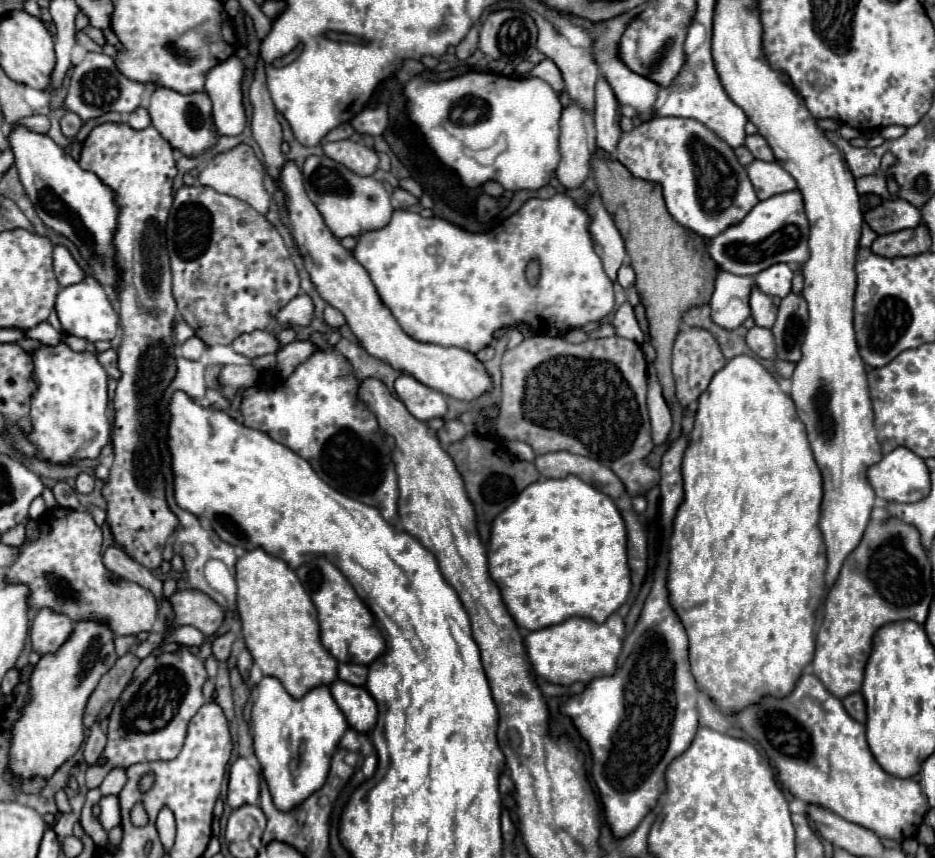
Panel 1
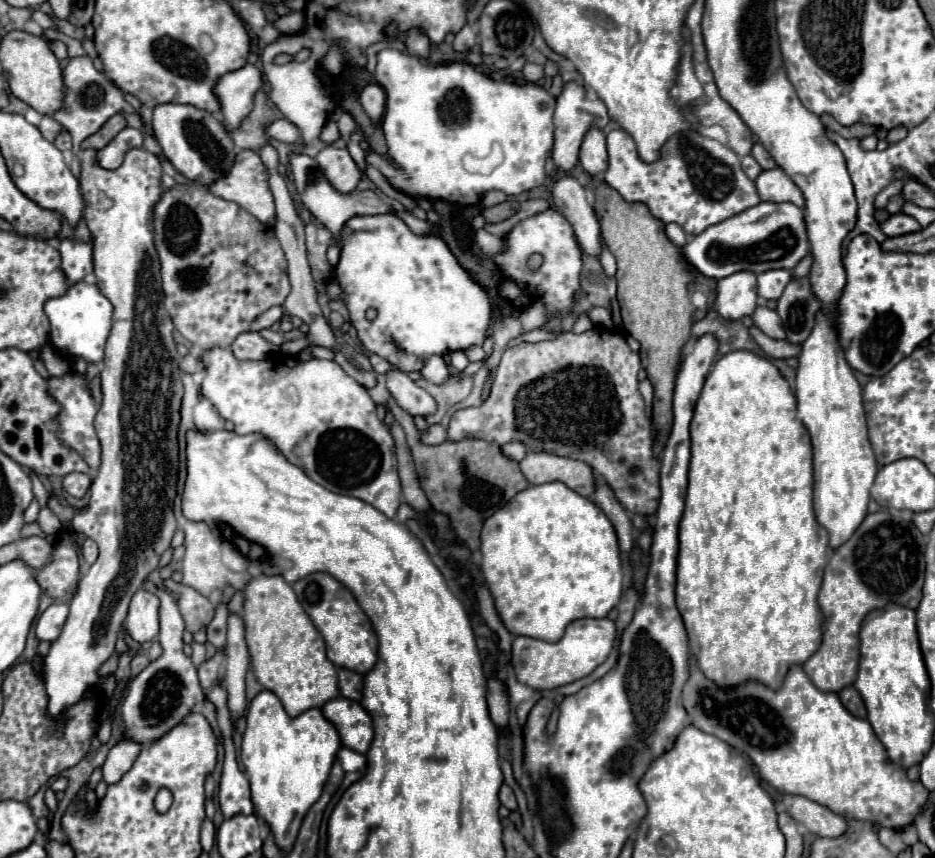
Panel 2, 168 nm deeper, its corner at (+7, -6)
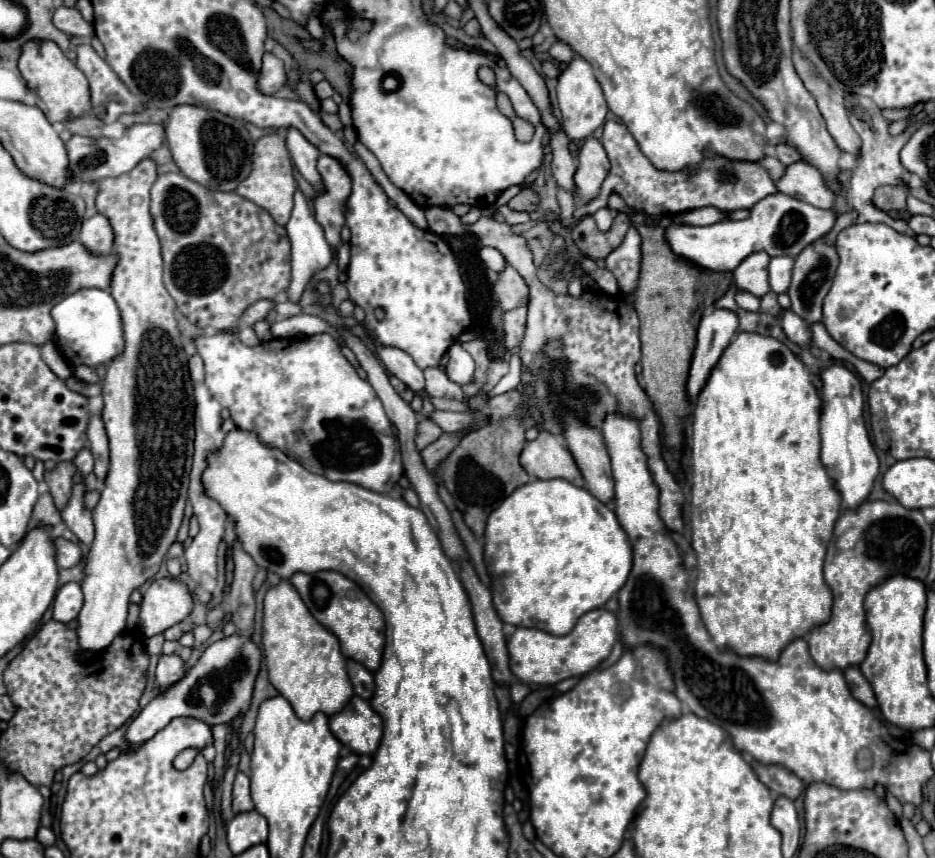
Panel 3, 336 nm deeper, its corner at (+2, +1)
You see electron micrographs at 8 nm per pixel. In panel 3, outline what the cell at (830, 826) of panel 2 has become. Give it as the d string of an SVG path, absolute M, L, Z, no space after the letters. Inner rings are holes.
M754 763L754 771L758 775L758 779L776 795L782 795L782 797L788 797L792 801L796 801L802 791L806 789L806 785L794 775L790 773L788 769L784 767L778 767L778 765L756 765Z

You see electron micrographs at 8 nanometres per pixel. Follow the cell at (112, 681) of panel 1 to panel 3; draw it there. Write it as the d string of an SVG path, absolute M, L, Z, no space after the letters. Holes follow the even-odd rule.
M154 635L154 637L146 639L144 649L146 649L148 655L160 655L162 653L162 643L164 643L164 637L162 635Z

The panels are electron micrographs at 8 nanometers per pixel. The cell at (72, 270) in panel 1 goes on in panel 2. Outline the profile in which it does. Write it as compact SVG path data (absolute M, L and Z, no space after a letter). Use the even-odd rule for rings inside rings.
M61 240L59 246L63 272L69 284L77 284L83 276L93 272L93 248L91 242L77 242L77 240Z

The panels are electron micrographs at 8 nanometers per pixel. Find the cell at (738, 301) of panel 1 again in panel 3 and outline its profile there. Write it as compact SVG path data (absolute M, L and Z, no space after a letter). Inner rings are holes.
M752 253L748 255L736 269L734 269L734 285L738 291L748 291L754 297L764 297L768 289L768 261L766 253Z

